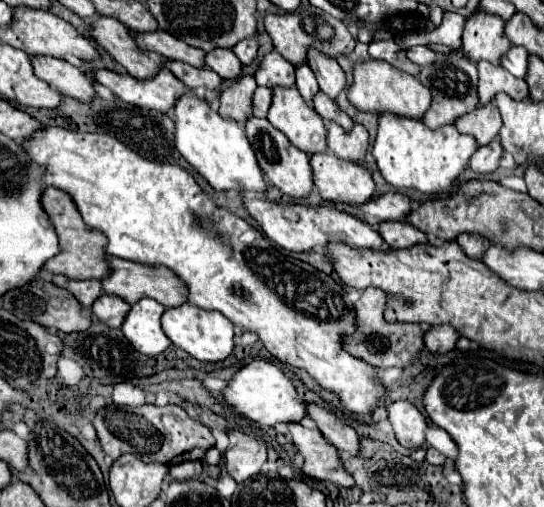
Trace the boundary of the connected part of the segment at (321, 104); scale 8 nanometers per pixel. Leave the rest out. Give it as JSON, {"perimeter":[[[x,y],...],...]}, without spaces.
{"perimeter":[[[318,91],[314,95],[314,109],[316,113],[324,119],[324,121],[338,121],[344,129],[350,129],[352,127],[352,119],[336,105],[336,101],[332,101],[330,97],[326,97],[322,91]]]}

